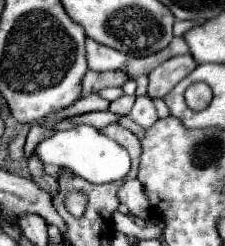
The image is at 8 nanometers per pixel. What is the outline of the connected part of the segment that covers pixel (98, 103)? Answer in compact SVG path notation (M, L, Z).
M90 94L90 96L80 98L78 102L68 106L66 110L60 110L56 116L50 116L48 122L56 120L56 118L64 118L64 116L76 116L76 114L86 114L86 112L96 112L96 110L108 110L108 106L110 106L108 100L104 100L98 94Z

